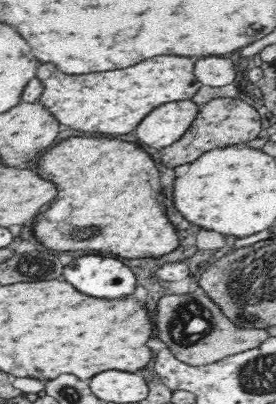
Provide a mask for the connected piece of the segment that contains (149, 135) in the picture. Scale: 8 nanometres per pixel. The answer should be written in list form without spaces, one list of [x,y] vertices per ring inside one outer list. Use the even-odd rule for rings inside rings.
[[[178,100],[154,108],[134,130],[139,142],[160,150],[177,142],[199,114],[200,105],[192,100]]]

